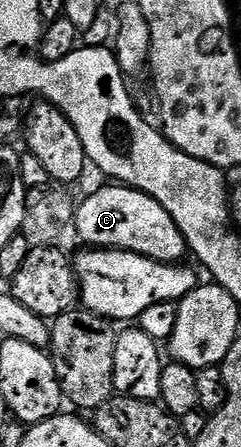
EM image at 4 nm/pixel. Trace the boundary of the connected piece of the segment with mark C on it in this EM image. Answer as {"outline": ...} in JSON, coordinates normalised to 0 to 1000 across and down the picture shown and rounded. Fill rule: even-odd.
{"outline":[[[444,412],[398,434],[353,441],[320,463],[311,477],[307,515],[357,541],[353,548],[390,555],[527,559],[589,568],[672,588],[718,588],[755,577],[755,568],[776,566],[772,535],[755,517],[730,506],[726,490],[697,479],[697,470],[664,452],[647,452],[622,436],[589,427],[564,427],[523,414]]]}

